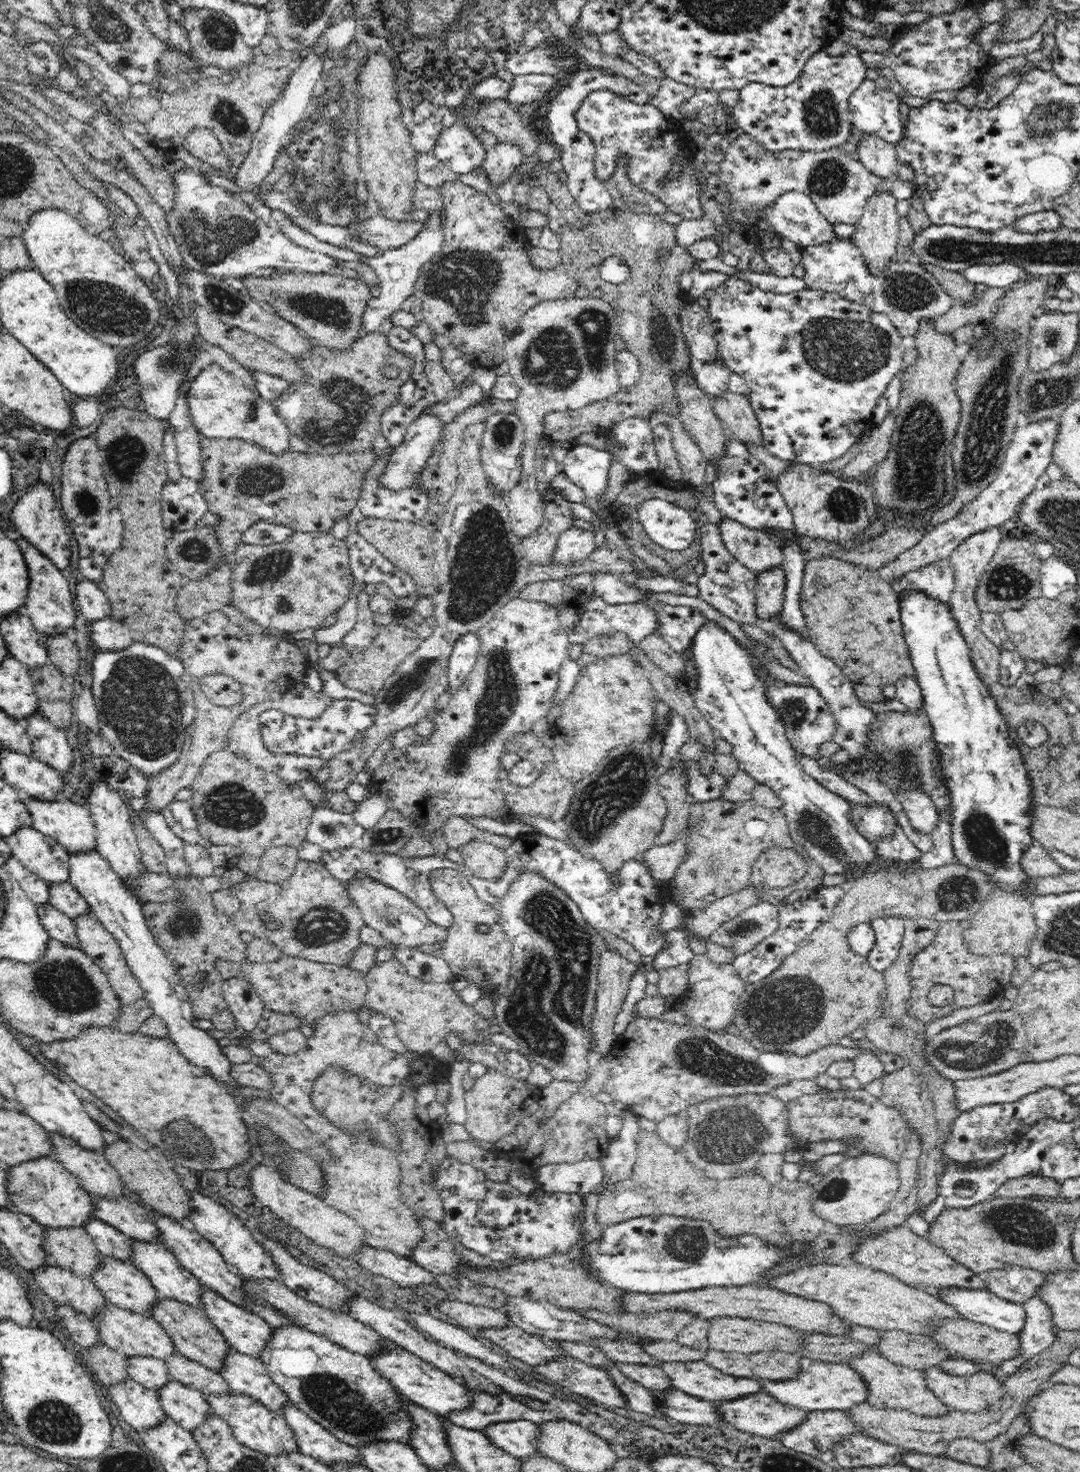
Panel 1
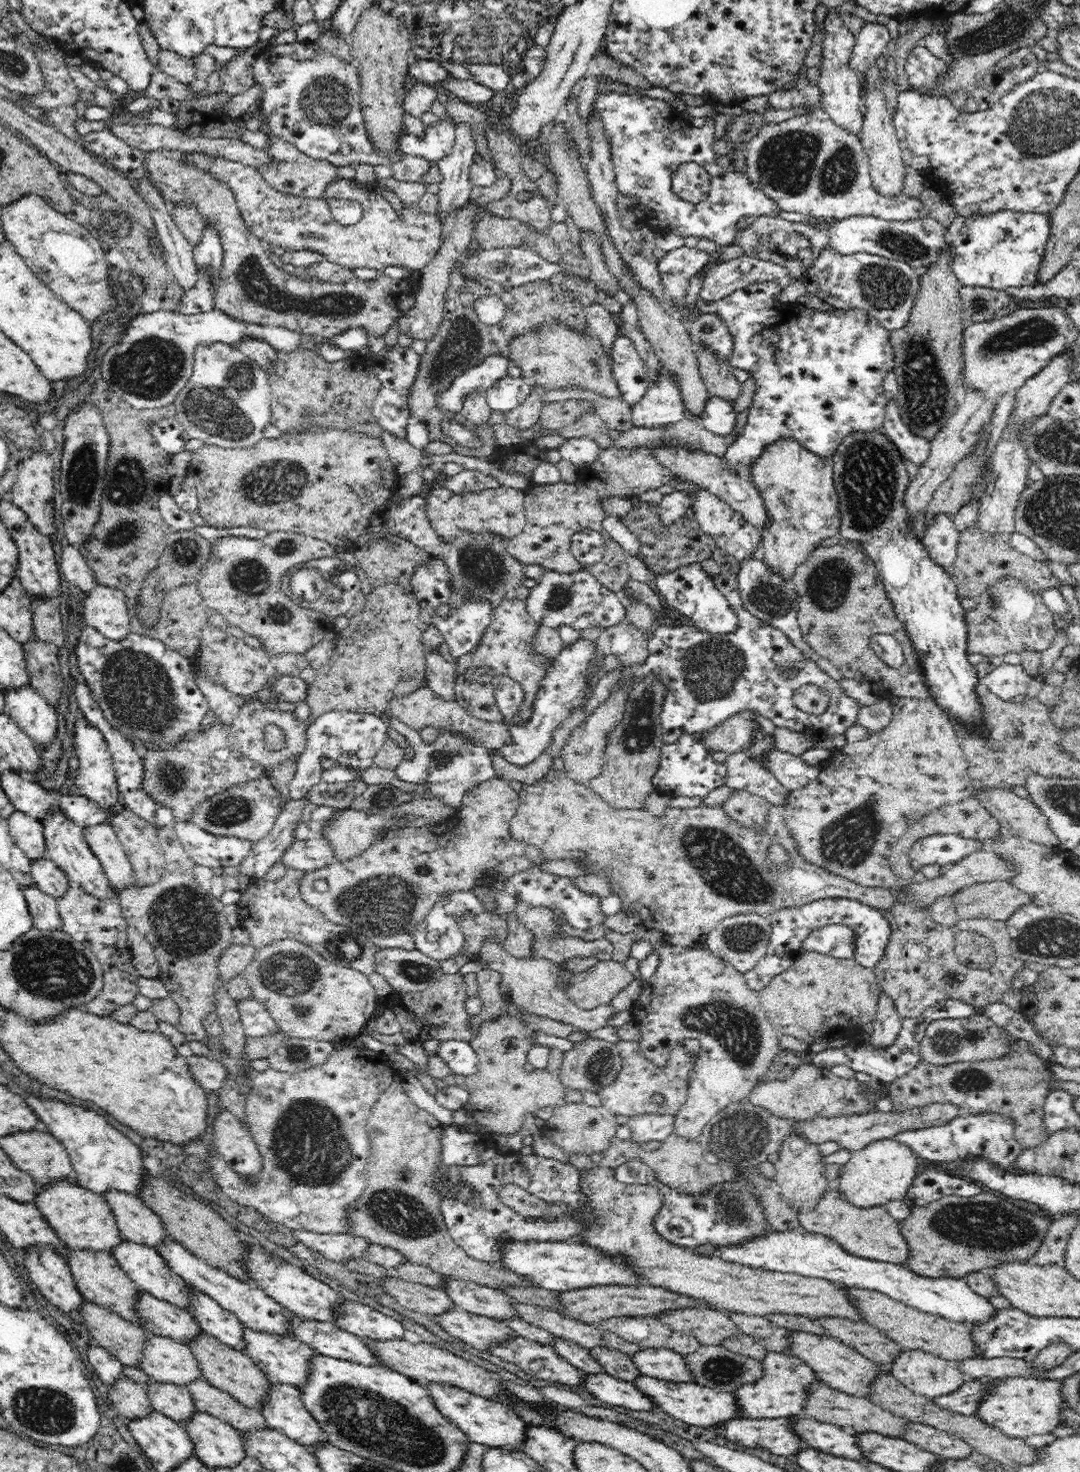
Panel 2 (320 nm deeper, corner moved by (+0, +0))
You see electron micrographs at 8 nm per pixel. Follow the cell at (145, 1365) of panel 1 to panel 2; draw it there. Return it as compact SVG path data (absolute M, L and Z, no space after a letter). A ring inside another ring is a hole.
M150 1379L144 1387L151 1408L174 1420L181 1422L182 1419L188 1418L196 1410L188 1389L182 1384Z

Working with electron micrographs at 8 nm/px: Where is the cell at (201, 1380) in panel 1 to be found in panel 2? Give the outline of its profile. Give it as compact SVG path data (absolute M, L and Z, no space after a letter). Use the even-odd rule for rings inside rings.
M202 1376L184 1382L184 1386L188 1389L196 1410L216 1415L238 1432L261 1428L266 1424L258 1408L246 1406L229 1392L210 1384Z

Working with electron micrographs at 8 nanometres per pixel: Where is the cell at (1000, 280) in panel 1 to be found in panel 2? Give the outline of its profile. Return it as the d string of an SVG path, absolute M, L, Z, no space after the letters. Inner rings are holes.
M1000 211L991 217L976 217L964 220L956 217L949 226L949 241L952 245L951 269L962 285L1004 290L1008 286L1033 286L1040 268L1040 258L1051 233L1051 218L1048 214L1033 212Z

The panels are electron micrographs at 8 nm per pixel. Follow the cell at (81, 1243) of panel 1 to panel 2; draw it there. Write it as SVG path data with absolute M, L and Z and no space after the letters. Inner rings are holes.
M92 1247L67 1248L65 1258L73 1276L73 1282L84 1299L112 1308L112 1311L118 1315L137 1323L132 1305L134 1299L137 1298L136 1285L117 1265L116 1259L110 1251L93 1249Z

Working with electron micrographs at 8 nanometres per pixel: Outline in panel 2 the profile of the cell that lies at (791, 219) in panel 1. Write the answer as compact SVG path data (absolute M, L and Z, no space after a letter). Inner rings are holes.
M604 90L597 93L590 102L586 122L589 127L596 125L608 141L609 160L612 161L617 189L631 197L631 208L641 225L656 227L662 231L678 232L686 236L703 236L708 240L713 240L718 247L722 247L735 244L734 241L738 235L737 222L740 218L748 218L748 216L776 218L783 210L779 203L760 190L760 187L753 183L745 172L726 170L716 163L717 155L712 150L716 127L714 115L704 117L704 126L696 128L690 124L686 114L670 107L664 100L649 98L642 94ZM684 162L695 162L710 173L711 191L702 204L688 202L671 189L673 173Z

